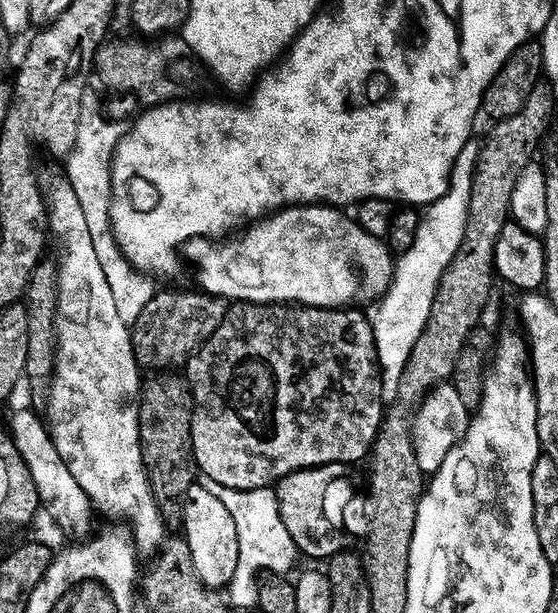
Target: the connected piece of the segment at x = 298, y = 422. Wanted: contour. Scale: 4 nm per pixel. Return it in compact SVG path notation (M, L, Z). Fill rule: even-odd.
M233 302L225 313L218 329L188 359L186 382L192 393L192 457L199 474L213 479L220 485L234 490L271 488L277 480L287 474L307 467L321 467L327 463L356 465L360 458L371 452L372 442L384 417L386 402L380 384L380 362L376 360L376 342L367 314L339 307L302 307L286 303L241 303Z

